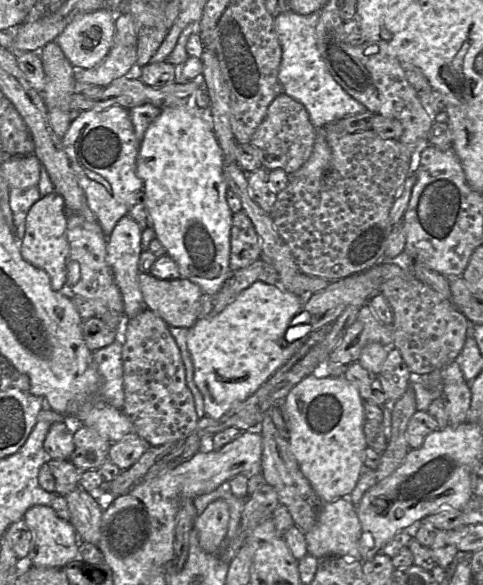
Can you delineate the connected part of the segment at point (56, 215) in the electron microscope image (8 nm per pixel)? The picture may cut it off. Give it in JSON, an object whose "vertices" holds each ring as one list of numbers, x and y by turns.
{"vertices":[[56,192,42,196,29,210,26,229,20,241,20,253,24,260,43,269,50,277,51,287,60,291,68,280,69,242,67,216,63,197]]}

